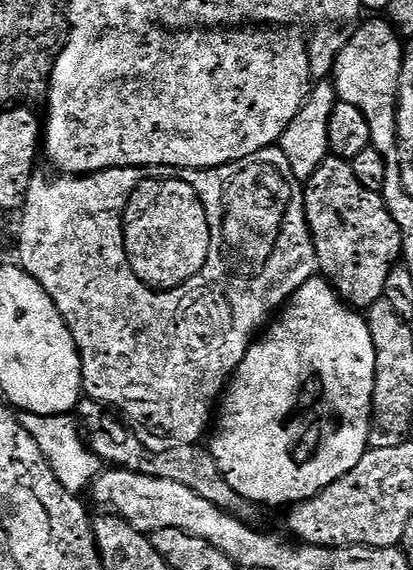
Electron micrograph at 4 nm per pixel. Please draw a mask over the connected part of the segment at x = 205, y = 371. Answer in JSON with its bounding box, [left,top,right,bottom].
[18,155,318,445]

